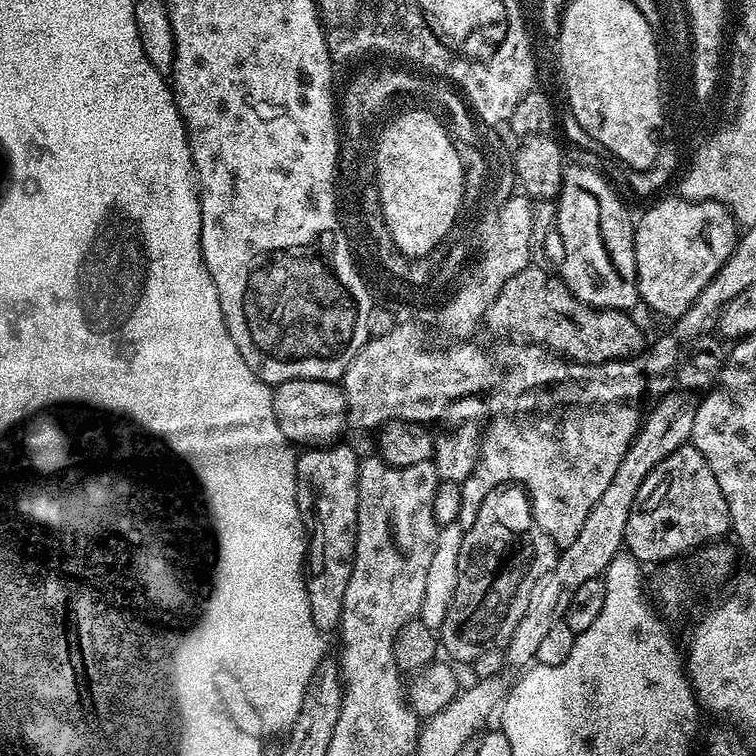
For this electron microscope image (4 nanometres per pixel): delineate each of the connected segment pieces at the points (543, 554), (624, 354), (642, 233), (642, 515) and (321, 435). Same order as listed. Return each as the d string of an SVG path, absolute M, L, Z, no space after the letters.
M497 486L491 488L478 506L474 526L463 529L460 549L456 552L456 585L452 588L452 601L444 612L444 621L438 628L438 644L453 656L451 659L474 661L487 651L503 649L508 643L514 626L518 626L522 614L526 614L526 602L541 578L556 566L558 549L556 543L538 526L532 513L528 493L520 486Z
M535 266L514 274L514 278L510 278L510 282L502 286L498 298L494 298L494 302L486 310L483 327L497 332L500 336L521 336L521 341L539 344L549 352L578 364L603 364L606 360L631 357L631 352L640 340L640 328L631 320L631 315L628 312L605 312L599 308L591 308L589 304L583 304L565 286L559 275L551 274L551 271Z
M660 200L635 225L636 285L640 299L660 316L679 318L690 310L694 298L706 290L732 253L738 225L728 218L715 224L708 220L709 203L704 200Z
M691 443L674 450L674 454L670 454L650 470L640 485L638 494L635 495L635 504L636 507L632 508L627 518L624 545L629 555L645 565L672 560L683 552L691 553L705 542L712 542L717 538L724 538L726 534L729 535L732 527L730 510L726 506L726 498L722 498L718 481L714 478L714 470L710 470L706 458L702 458L700 451L692 447Z
M291 380L272 388L274 418L282 434L293 445L328 446L341 439L340 431L346 428L348 407L344 389L331 380Z

